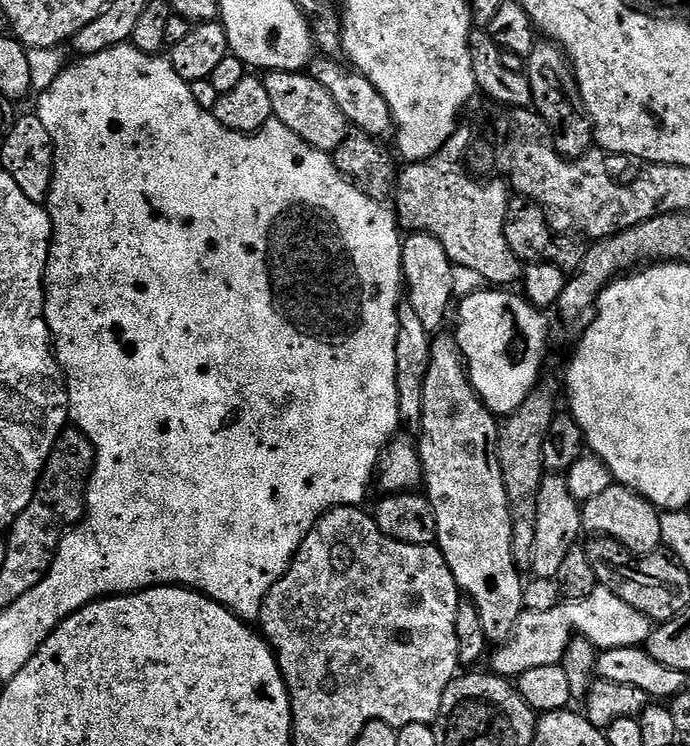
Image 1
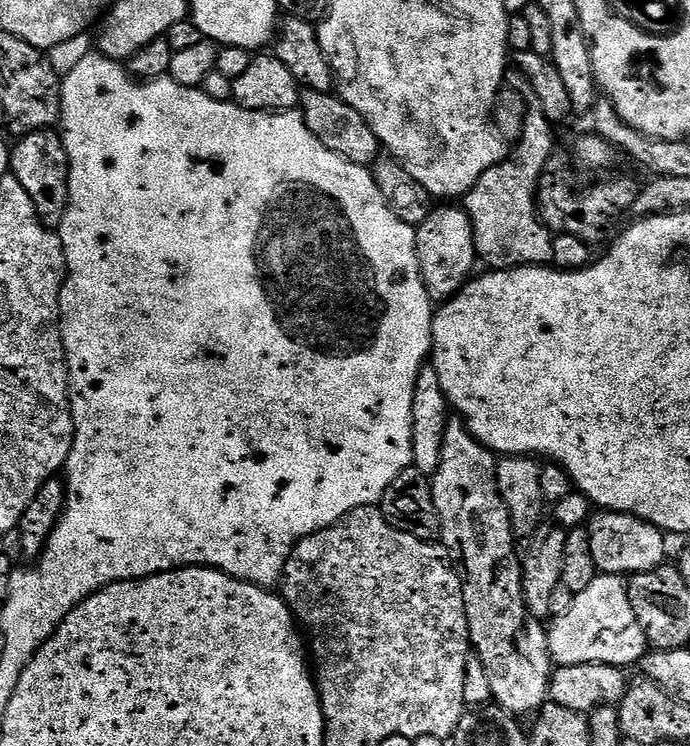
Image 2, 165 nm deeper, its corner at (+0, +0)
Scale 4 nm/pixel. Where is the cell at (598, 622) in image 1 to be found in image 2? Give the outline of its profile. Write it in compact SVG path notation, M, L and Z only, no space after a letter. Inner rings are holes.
M597 574L594 582L586 590L575 593L570 602L570 610L561 616L552 616L548 629L548 649L552 655L553 665L578 666L579 664L609 664L615 668L627 669L628 664L639 665L650 645L642 626L638 626L636 608L630 606L628 580L623 576L606 576Z

